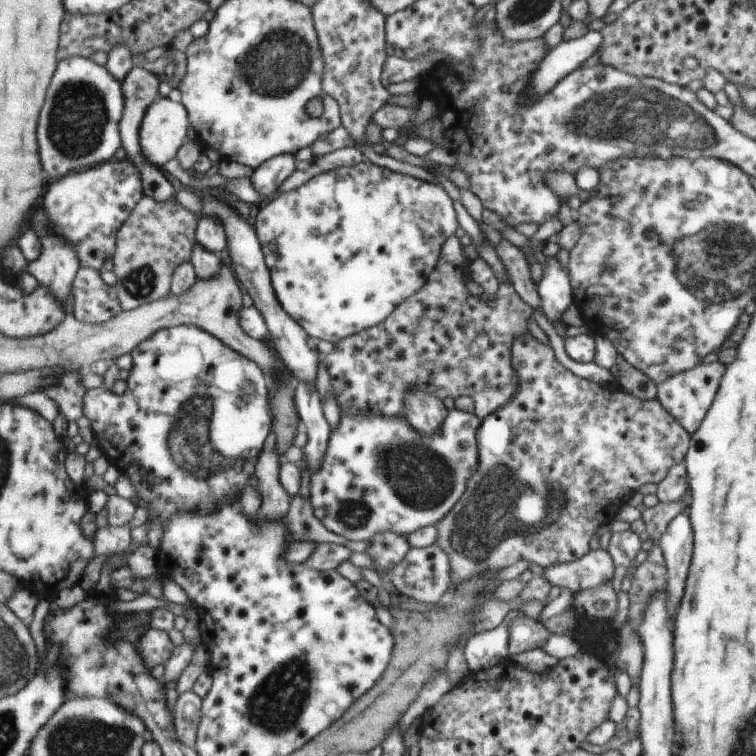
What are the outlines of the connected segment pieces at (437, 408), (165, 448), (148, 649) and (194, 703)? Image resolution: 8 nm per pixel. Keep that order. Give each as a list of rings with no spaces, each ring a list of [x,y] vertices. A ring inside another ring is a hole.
[[[412,388],[406,392],[404,417],[422,436],[430,436],[448,416],[449,411],[442,401],[432,393]]]
[[[184,325],[176,328],[167,328],[155,334],[152,338],[145,340],[133,352],[134,368],[128,379],[129,388],[126,394],[117,394],[115,391],[100,388],[91,388],[84,396],[84,416],[91,421],[91,428],[95,438],[99,441],[110,442],[104,448],[104,452],[108,454],[114,465],[119,467],[125,475],[129,476],[133,484],[137,487],[138,497],[133,499],[138,506],[142,506],[148,510],[149,523],[152,525],[156,521],[165,522],[166,524],[178,516],[180,512],[202,512],[208,514],[210,511],[220,509],[220,505],[230,502],[232,498],[238,500],[241,498],[243,488],[250,486],[252,479],[257,473],[257,466],[265,449],[266,442],[270,435],[273,434],[274,416],[272,416],[272,399],[270,398],[270,386],[268,386],[268,376],[262,370],[258,362],[250,360],[248,356],[240,354],[238,350],[228,346],[221,338],[206,332],[201,326]]]
[[[151,628],[142,640],[140,652],[146,660],[150,670],[158,666],[167,665],[177,648],[166,630]]]
[[[194,690],[179,695],[174,712],[176,726],[182,742],[196,749],[203,717],[204,699]]]

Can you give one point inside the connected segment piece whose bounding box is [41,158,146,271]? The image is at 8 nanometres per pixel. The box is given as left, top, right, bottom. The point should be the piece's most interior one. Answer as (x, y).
(89, 208)

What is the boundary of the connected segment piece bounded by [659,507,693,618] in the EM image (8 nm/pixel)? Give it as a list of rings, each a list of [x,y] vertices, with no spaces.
[[[688,507],[678,513],[659,542],[667,568],[666,606],[669,606],[672,618],[677,615],[680,606],[693,552],[693,530],[688,514]]]

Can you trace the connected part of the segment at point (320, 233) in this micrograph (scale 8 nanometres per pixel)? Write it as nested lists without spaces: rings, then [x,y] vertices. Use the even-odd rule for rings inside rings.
[[[366,158],[353,166],[337,167],[317,174],[297,189],[278,194],[274,199],[261,205],[256,227],[262,246],[265,249],[268,266],[274,272],[274,288],[277,290],[278,298],[282,301],[282,306],[285,306],[290,316],[298,319],[298,322],[314,338],[336,344],[342,338],[347,338],[362,330],[368,330],[372,326],[380,324],[380,322],[386,321],[386,318],[393,314],[393,311],[401,302],[416,294],[426,284],[430,273],[436,268],[442,245],[458,230],[458,222],[456,222],[456,212],[452,208],[452,200],[446,194],[446,190],[442,192],[440,184],[424,182],[424,180],[418,180],[413,176],[397,173],[386,167],[376,166]]]

